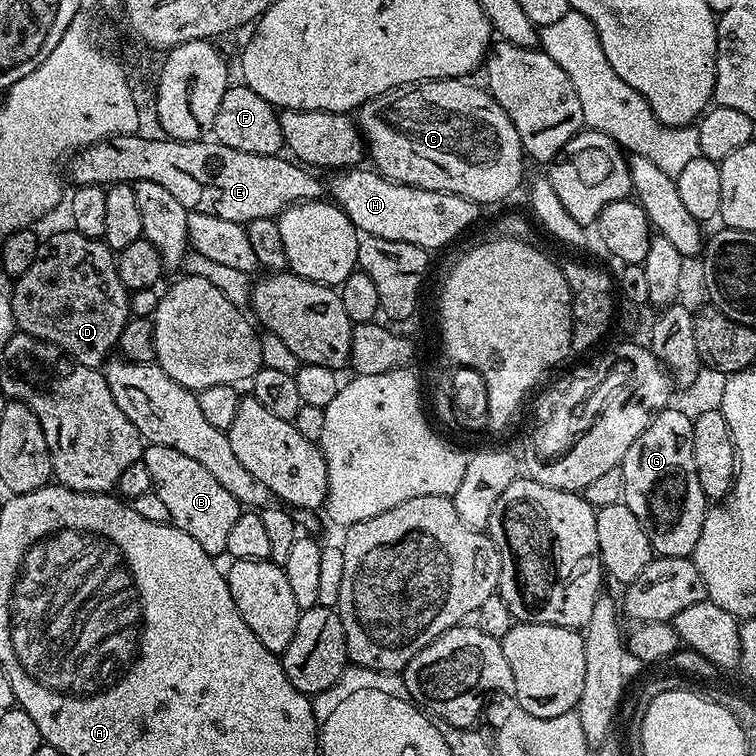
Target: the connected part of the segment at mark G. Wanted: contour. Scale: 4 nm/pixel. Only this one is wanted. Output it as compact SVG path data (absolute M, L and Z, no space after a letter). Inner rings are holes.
M669 406L656 413L656 417L638 434L638 442L630 446L620 465L623 480L622 503L642 522L642 530L646 530L646 538L650 538L650 546L656 556L691 557L694 546L698 542L698 534L702 534L702 522L706 511L706 497L698 482L698 470L694 470L694 446L692 445L693 417L687 416L680 408Z

